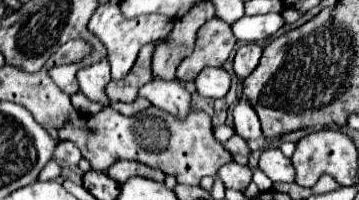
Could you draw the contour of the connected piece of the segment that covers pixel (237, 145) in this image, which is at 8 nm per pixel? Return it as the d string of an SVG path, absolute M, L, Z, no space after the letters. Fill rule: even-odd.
M232 135L226 143L224 143L224 149L226 151L230 151L232 155L250 155L250 149L248 149L248 145L246 145L246 141L242 139L242 137L238 137L238 135Z

